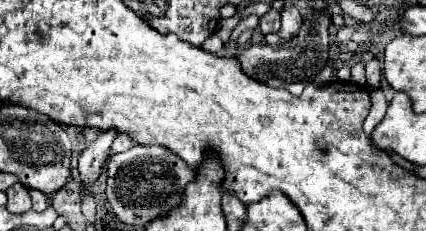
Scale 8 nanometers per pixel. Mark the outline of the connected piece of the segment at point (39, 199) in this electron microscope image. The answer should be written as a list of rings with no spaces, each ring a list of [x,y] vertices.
[[[29,188],[29,196],[32,200],[32,209],[35,211],[42,212],[50,206],[49,198],[35,188]]]

